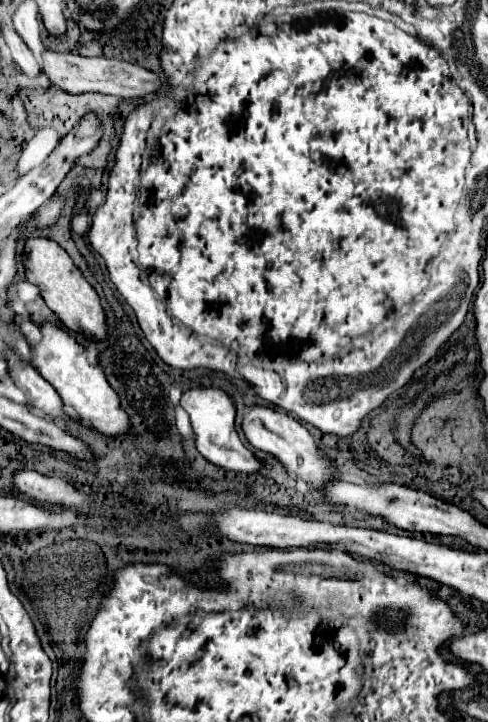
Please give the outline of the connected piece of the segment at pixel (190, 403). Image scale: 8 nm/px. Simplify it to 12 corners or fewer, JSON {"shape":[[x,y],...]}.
{"shape":[[191,387],[179,405],[197,451],[229,471],[259,459],[239,439],[237,409],[217,387]]}

